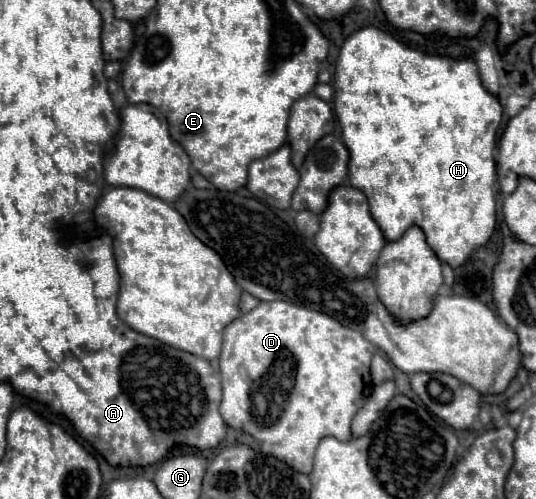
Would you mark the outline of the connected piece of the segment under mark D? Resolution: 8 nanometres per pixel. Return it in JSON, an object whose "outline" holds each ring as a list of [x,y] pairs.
{"outline":[[[261,301],[249,313],[233,319],[223,331],[223,347],[219,355],[223,401],[221,417],[233,429],[243,429],[261,443],[263,453],[273,453],[279,461],[293,465],[299,473],[311,473],[313,453],[327,435],[349,441],[351,419],[371,395],[373,381],[369,375],[371,357],[377,353],[361,333],[345,329],[333,317],[305,309],[287,301]]]}

